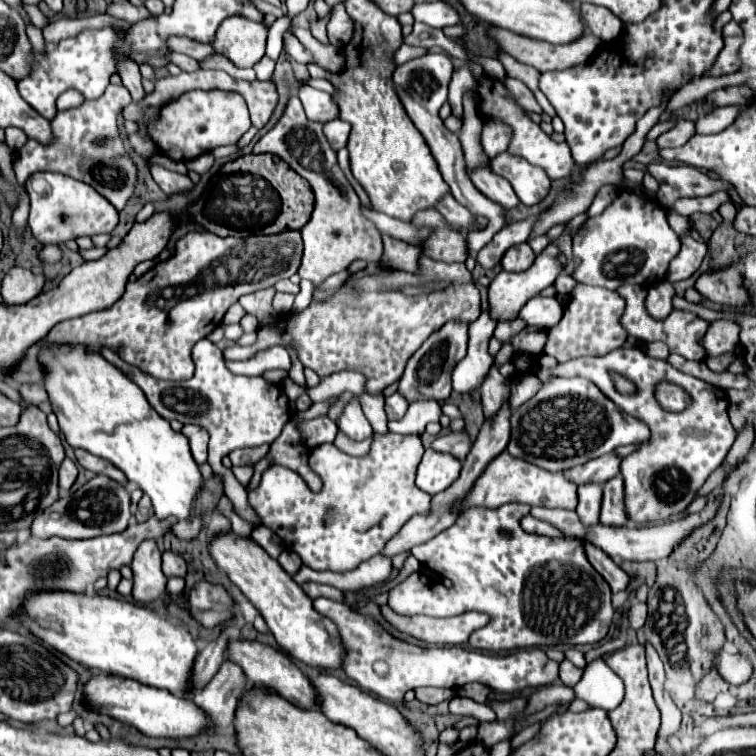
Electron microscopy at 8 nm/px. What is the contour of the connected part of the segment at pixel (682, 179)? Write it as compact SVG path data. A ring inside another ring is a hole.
M650 163L648 165L650 175L654 175L660 183L658 201L664 203L664 207L672 207L672 203L680 197L706 197L716 191L728 191L732 185L722 179L710 179L706 173L702 173L696 167L680 165L670 167L662 163Z

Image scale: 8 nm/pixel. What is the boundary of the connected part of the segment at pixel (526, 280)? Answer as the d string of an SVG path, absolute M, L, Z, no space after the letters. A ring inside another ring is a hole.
M548 245L548 249L544 253L540 253L534 261L534 265L522 273L506 273L506 271L500 271L494 281L490 283L488 287L488 315L490 319L494 319L496 323L502 323L502 321L512 321L518 317L520 309L526 305L528 299L536 297L542 289L546 289L548 285L552 285L556 281L556 277L562 273L562 265L558 263L556 255L558 255L558 247L556 245Z

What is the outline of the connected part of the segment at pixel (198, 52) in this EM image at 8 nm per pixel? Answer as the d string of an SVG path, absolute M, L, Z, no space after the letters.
M170 35L168 37L168 47L172 49L172 51L178 51L178 53L184 53L184 55L190 55L190 57L194 57L194 59L204 59L206 55L210 55L210 53L214 53L212 49L210 49L210 45L206 45L206 43L198 43L198 41L192 41L190 37L178 37L178 35Z

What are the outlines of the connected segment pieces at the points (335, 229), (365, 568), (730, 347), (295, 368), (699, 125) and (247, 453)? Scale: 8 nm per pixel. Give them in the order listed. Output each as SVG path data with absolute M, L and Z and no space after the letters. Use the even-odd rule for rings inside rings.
M296 95L290 97L282 119L276 123L272 131L268 131L252 149L252 153L274 153L282 157L298 175L302 175L316 195L314 213L302 229L304 239L304 257L298 269L302 279L310 279L314 285L320 285L332 273L348 269L348 265L356 259L362 261L380 261L382 257L382 235L370 221L362 215L360 199L342 169L336 161L336 151L328 145L322 125L306 121L302 103Z
M374 555L372 559L360 563L356 569L352 571L344 571L344 573L334 573L334 571L310 571L306 565L294 575L296 583L306 583L306 581L314 581L314 583L326 583L332 585L336 589L368 589L374 585L380 585L384 581L388 581L392 571L392 563L388 557L382 555Z
M728 319L710 321L708 333L704 335L704 341L702 341L708 357L734 351L734 347L738 345L738 333L740 333L740 327L734 321L728 321Z
M288 349L288 351L290 351L290 355L292 355L292 369L290 369L288 377L290 377L296 385L304 387L304 367L302 367L302 363L300 363L298 357L296 357L296 351L294 351L294 349Z
M726 105L726 107L718 107L714 113L702 117L700 121L696 121L696 131L698 135L710 135L710 133L720 133L722 129L726 129L728 125L734 123L734 119L742 113L742 107L736 105Z
M260 445L260 447L252 447L252 449L236 449L228 457L230 457L232 465L254 465L268 451L270 451L270 445Z

